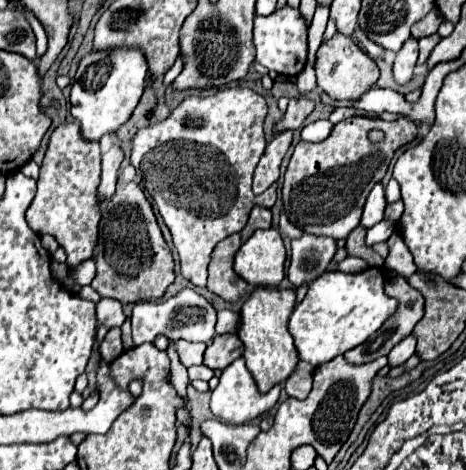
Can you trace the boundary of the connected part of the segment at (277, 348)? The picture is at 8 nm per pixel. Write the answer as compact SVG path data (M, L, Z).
M258 286L240 310L238 336L244 342L246 366L252 372L260 392L268 392L274 384L286 382L300 362L294 338L288 332L288 320L294 308L296 308L296 292L292 288L280 290Z

